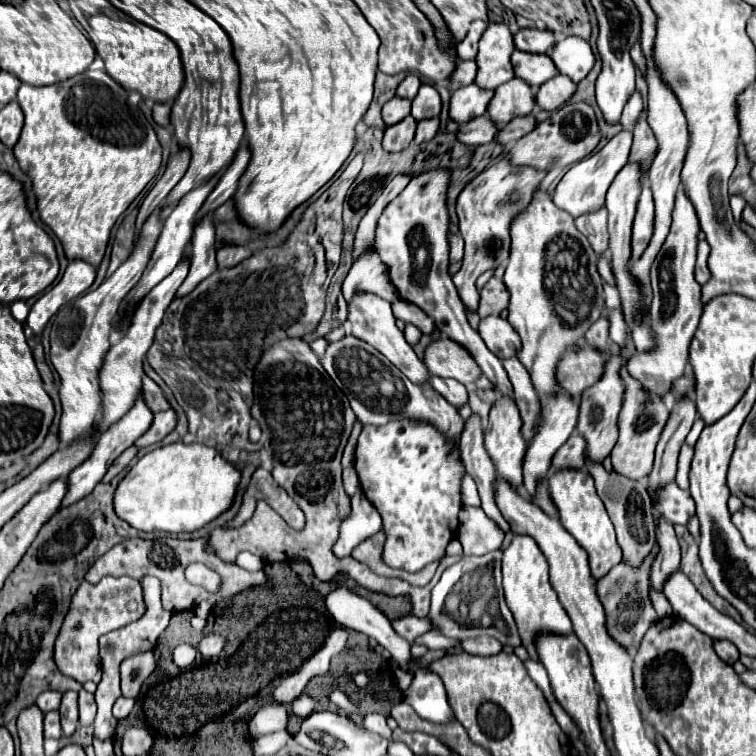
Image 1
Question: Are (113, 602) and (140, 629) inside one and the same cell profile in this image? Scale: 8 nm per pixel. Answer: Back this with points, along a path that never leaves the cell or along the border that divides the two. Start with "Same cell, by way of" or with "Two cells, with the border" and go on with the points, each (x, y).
Two cells, with the border (97, 684), (102, 678), (99, 638), (109, 632), (122, 628), (124, 625), (135, 622), (135, 620), (139, 620), (145, 613), (146, 604), (140, 580)

